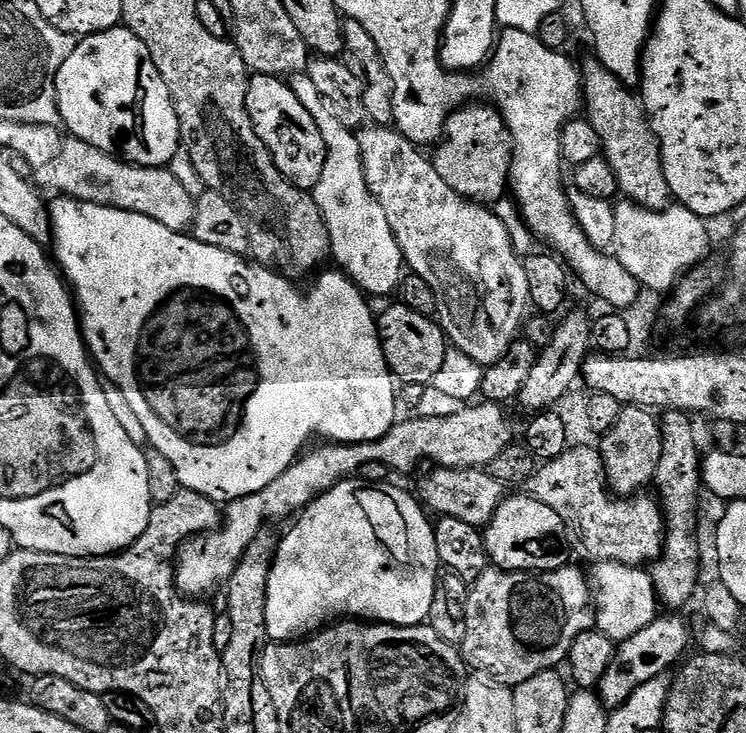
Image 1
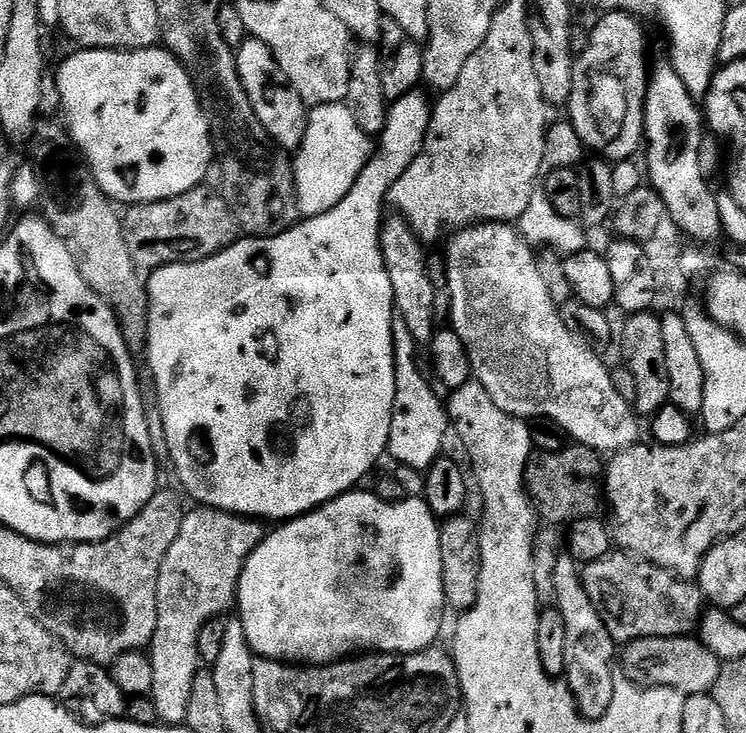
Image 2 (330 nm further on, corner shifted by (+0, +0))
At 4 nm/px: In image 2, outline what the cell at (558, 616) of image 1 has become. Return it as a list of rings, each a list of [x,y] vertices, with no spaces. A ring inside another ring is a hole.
[[[613,554],[597,560],[594,564],[585,564],[582,568],[584,589],[590,602],[600,611],[610,638],[617,645],[630,644],[642,638],[659,636],[688,636],[697,631],[698,625],[706,612],[704,593],[692,580],[680,577],[651,564],[649,560],[639,559],[631,554]]]

